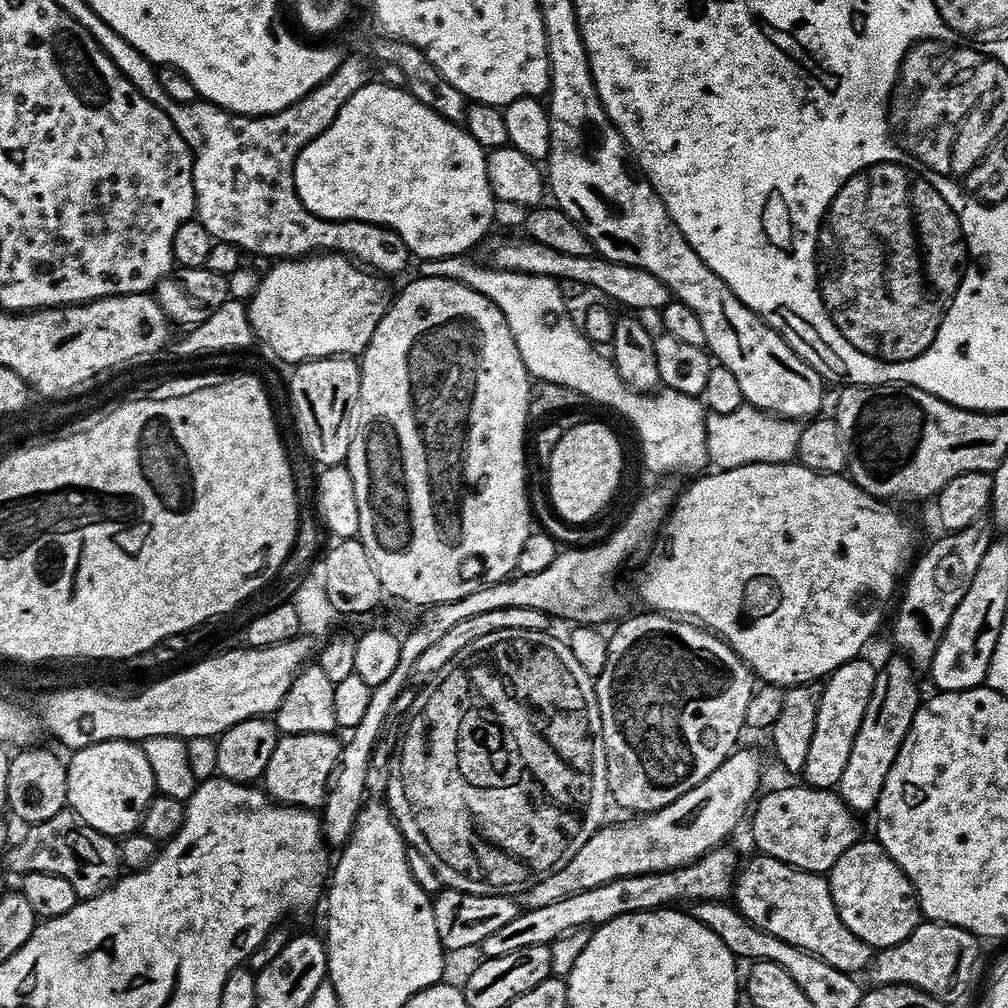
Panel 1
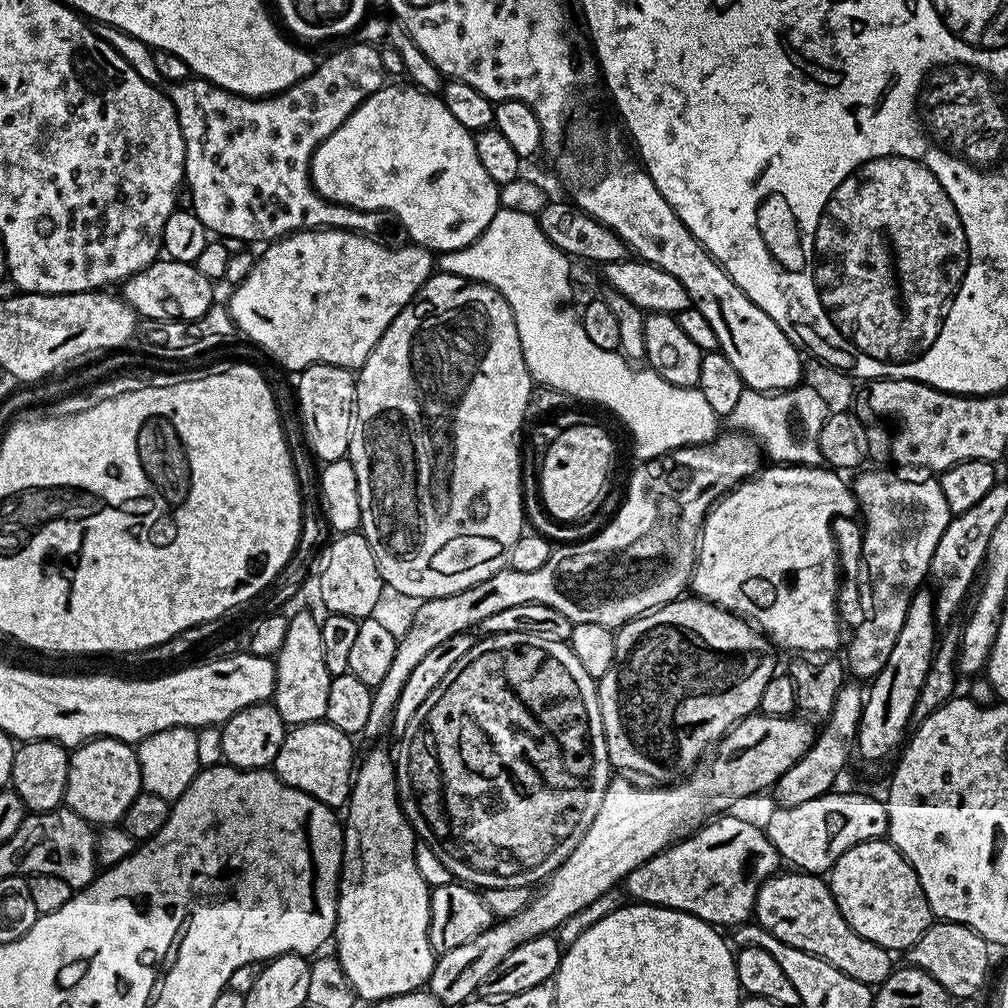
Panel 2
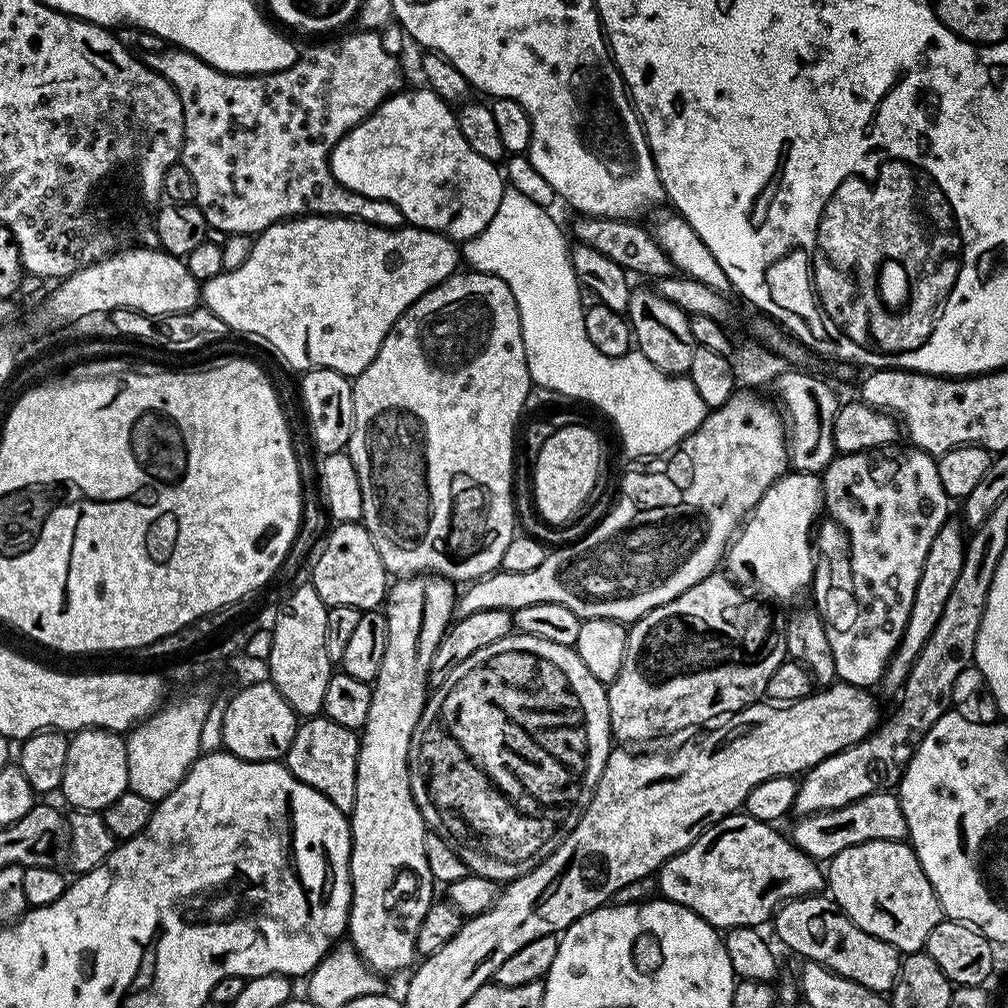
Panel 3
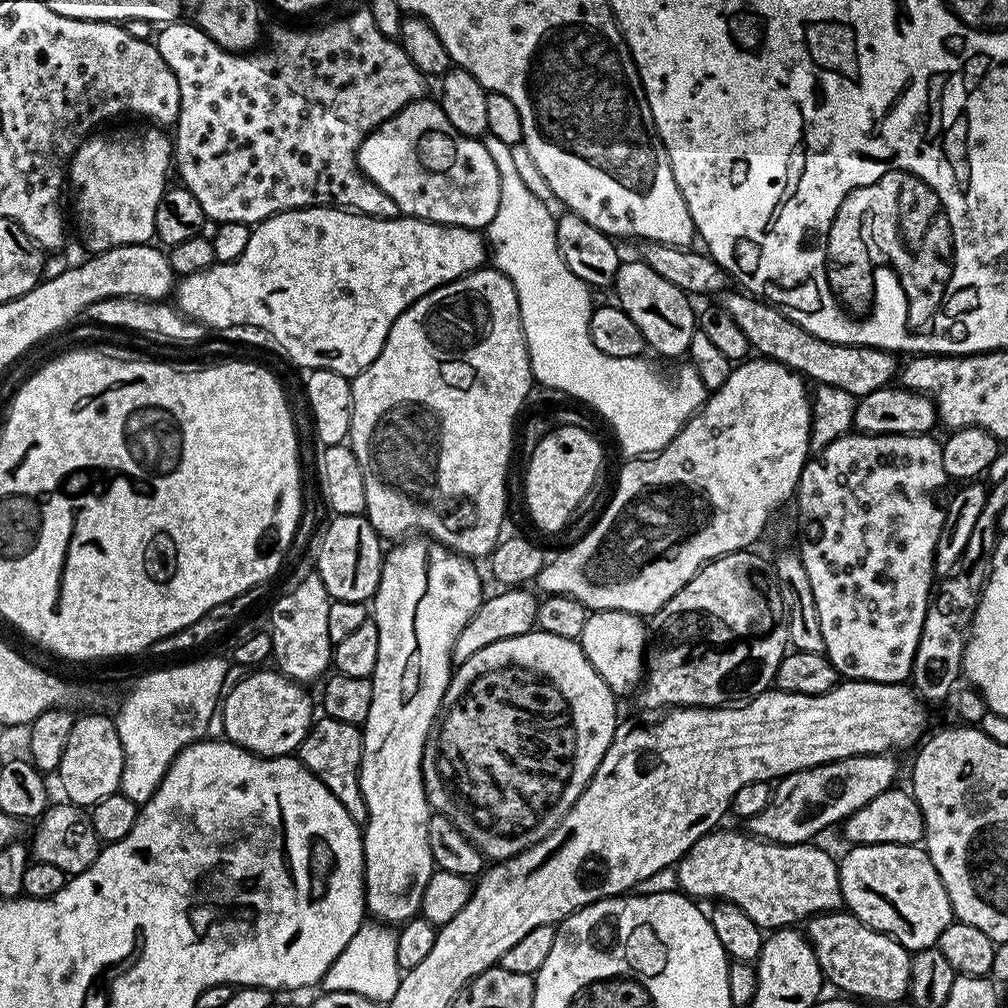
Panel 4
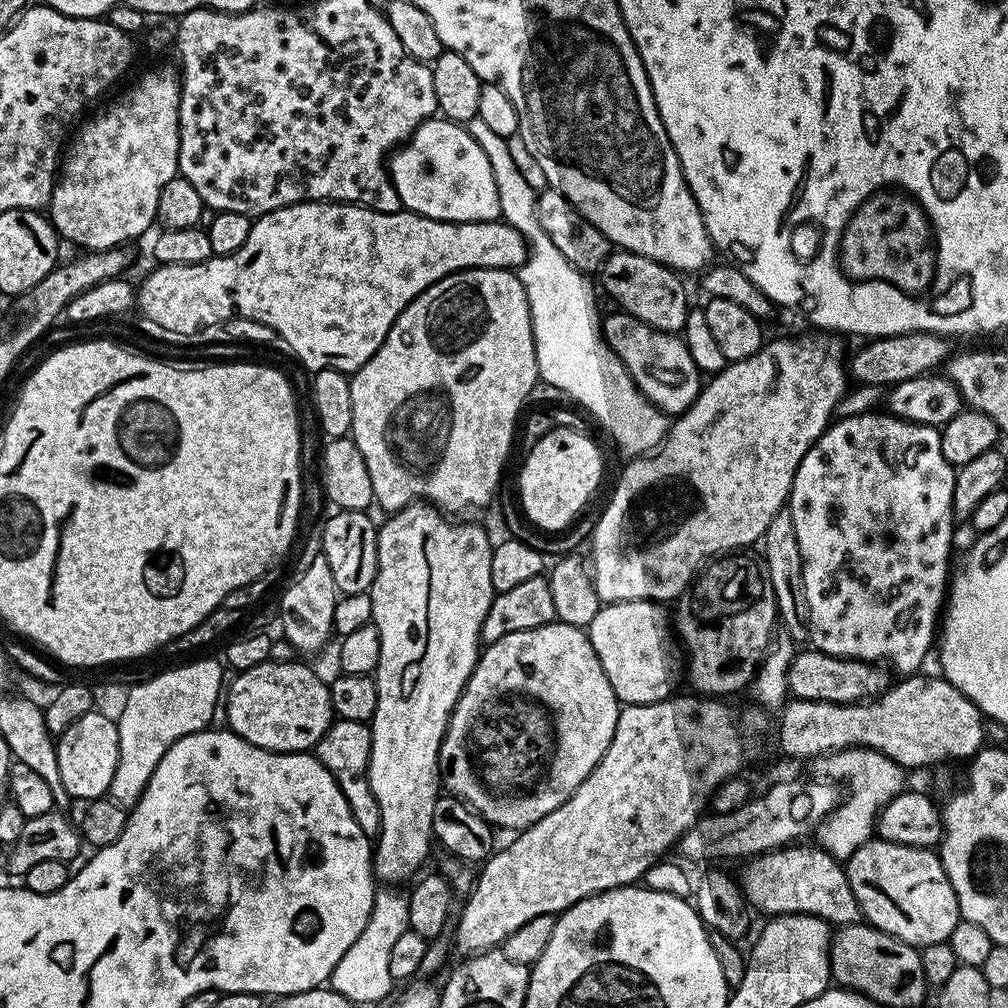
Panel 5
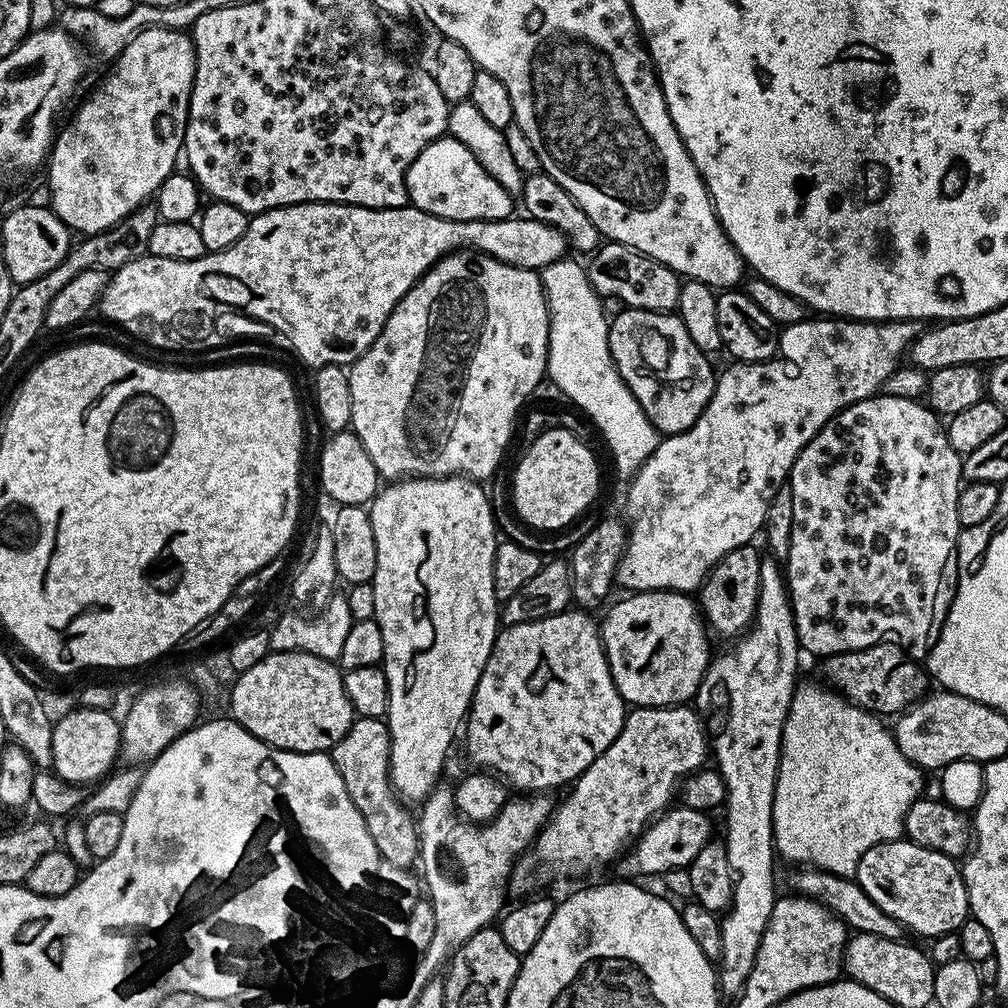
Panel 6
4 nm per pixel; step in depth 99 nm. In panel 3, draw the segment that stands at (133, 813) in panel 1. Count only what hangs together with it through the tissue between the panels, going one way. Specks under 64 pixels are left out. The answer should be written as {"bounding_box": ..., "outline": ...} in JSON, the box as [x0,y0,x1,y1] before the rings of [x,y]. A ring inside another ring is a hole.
{"bounding_box":[59,728,128,813],"outline":[[[82,728],[69,739],[66,750],[66,770],[62,774],[59,791],[64,792],[71,807],[86,812],[103,813],[114,798],[128,787],[128,746],[119,732],[107,732],[105,728]]]}

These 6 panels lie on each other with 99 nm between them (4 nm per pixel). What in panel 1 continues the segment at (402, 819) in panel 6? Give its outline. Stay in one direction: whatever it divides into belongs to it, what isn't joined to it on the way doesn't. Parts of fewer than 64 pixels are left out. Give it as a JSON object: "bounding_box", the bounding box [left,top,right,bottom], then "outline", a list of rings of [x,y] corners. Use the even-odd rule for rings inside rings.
{"bounding_box":[262,732,341,809],"outline":[[[332,732],[281,735],[274,746],[274,754],[270,754],[270,762],[266,762],[262,777],[263,791],[278,804],[319,809],[328,793],[328,782],[340,753],[341,741],[334,737]]]}

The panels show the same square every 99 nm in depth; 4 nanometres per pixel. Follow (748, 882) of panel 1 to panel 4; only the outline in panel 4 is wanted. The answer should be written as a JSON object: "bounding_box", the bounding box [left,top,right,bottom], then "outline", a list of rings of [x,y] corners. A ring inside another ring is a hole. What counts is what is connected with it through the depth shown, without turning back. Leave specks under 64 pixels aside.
{"bounding_box":[806,910,912,1006],"outline":[[[847,910],[822,912],[811,917],[806,924],[806,935],[825,981],[841,988],[845,997],[855,998],[860,1002],[877,1000],[880,1006],[886,1006],[908,996],[912,953],[893,936],[866,926]]]}

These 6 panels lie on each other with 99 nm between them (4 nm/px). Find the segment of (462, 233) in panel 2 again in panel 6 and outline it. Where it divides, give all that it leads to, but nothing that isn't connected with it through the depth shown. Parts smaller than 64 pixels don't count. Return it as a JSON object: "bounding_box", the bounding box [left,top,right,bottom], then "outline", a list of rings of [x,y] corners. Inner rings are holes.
{"bounding_box":[406,134,513,220],"outline":[[[447,134],[430,142],[406,174],[411,207],[447,220],[507,220],[513,215],[513,193],[507,192],[474,158],[463,142]]]}

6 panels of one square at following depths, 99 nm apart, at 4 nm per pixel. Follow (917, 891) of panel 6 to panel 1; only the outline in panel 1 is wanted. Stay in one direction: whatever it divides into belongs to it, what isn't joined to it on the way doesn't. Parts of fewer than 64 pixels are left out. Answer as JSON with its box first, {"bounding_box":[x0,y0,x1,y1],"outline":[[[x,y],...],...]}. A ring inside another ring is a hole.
{"bounding_box":[826,840,922,949],"outline":[[[857,840],[826,876],[834,906],[846,926],[873,949],[889,948],[910,935],[922,923],[920,900],[910,878],[891,860],[879,840]]]}

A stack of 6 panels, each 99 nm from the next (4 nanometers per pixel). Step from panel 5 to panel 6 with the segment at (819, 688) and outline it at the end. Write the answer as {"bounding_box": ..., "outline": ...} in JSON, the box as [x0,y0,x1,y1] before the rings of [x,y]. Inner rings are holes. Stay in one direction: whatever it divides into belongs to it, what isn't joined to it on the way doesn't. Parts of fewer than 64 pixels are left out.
{"bounding_box":[822,640,930,718],"outline":[[[881,640],[879,644],[866,646],[862,650],[836,652],[832,656],[823,657],[822,664],[823,679],[835,691],[852,704],[874,712],[881,718],[895,717],[905,712],[923,700],[930,691],[930,677],[925,665],[913,660],[899,644],[891,640]]]}

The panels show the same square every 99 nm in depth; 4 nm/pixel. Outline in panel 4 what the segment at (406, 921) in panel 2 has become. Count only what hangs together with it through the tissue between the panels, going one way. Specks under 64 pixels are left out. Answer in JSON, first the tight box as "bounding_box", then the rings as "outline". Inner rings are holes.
{"bounding_box":[360,538,485,926],"outline":[[[408,538],[397,544],[397,548],[387,549],[378,590],[370,601],[370,618],[378,626],[378,662],[370,677],[372,701],[362,726],[364,749],[360,767],[360,785],[368,811],[368,820],[362,826],[364,906],[369,917],[377,916],[372,918],[388,926],[399,926],[419,913],[426,882],[430,882],[434,871],[428,841],[430,809],[422,778],[424,747],[433,735],[448,683],[452,681],[454,642],[485,595],[480,572],[469,557],[450,552],[431,538]]]}

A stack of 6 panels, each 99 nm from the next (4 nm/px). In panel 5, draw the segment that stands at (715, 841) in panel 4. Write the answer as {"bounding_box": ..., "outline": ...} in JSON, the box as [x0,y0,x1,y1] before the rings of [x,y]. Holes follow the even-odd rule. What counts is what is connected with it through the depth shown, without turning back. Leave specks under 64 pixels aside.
{"bounding_box":[738,846,862,926],"outline":[[[785,846],[774,852],[766,852],[762,856],[749,859],[743,865],[744,873],[739,873],[738,883],[744,890],[744,899],[765,917],[785,916],[786,914],[810,914],[822,918],[829,926],[859,924],[862,917],[858,898],[854,898],[854,890],[850,890],[850,882],[845,865],[836,857],[831,856],[819,846],[813,848],[796,848],[800,846]]]}

